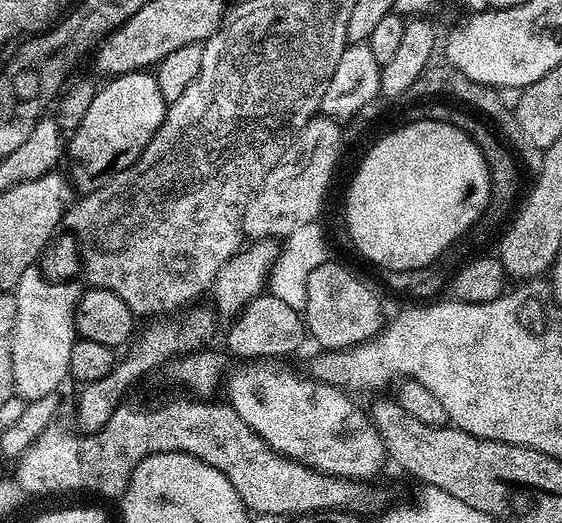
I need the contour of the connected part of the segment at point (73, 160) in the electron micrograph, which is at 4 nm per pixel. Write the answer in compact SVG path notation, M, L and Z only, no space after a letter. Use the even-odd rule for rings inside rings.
M151 72L123 73L121 77L111 78L103 83L105 85L101 89L97 88L93 92L90 107L86 107L80 122L76 124L75 129L71 130L70 140L66 145L66 165L68 161L66 173L81 194L94 192L114 175L133 165L158 131L158 127L162 127L166 112L166 103L162 99L162 93L158 91L158 83Z

